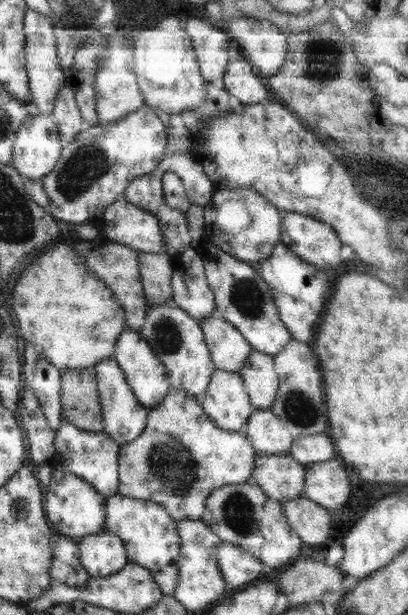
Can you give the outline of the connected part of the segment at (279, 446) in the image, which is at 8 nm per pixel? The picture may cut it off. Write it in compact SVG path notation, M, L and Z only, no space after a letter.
M271 409L254 410L246 422L244 435L258 455L286 455L294 439L287 426Z

